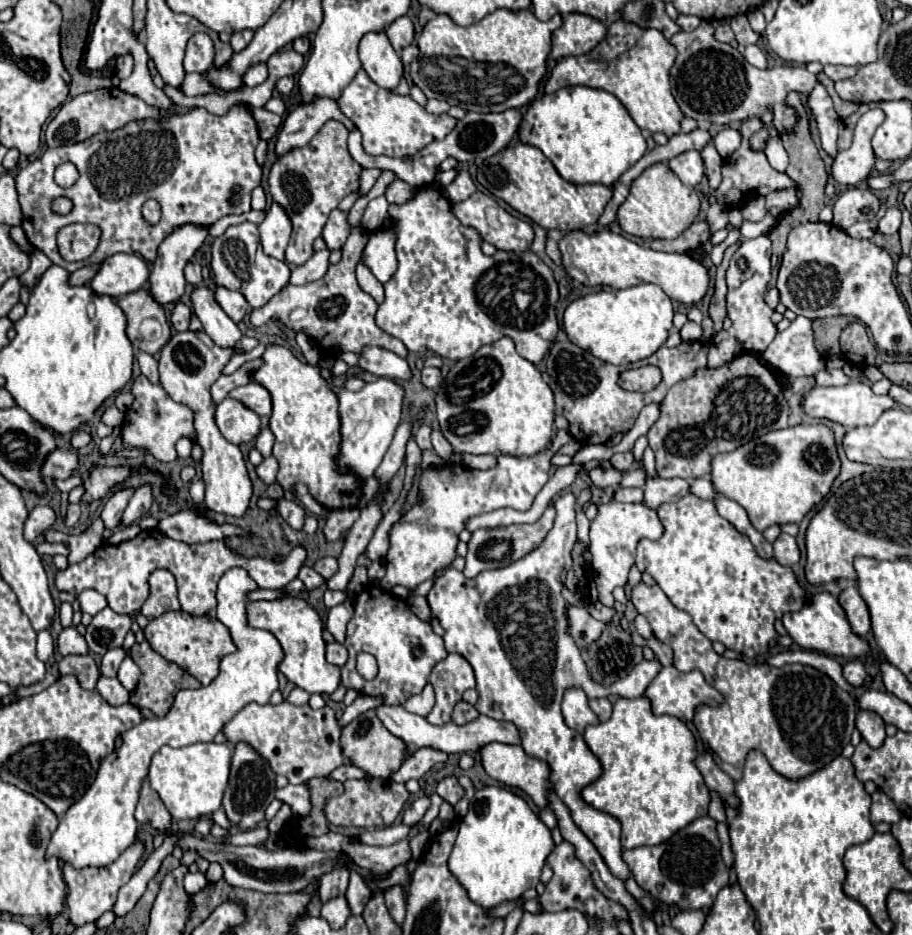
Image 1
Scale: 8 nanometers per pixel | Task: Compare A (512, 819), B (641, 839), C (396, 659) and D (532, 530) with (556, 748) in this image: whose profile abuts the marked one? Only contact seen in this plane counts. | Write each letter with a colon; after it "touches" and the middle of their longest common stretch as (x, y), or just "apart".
A: apart
B: touches (594, 781)
C: touches (444, 645)
D: touches (521, 557)

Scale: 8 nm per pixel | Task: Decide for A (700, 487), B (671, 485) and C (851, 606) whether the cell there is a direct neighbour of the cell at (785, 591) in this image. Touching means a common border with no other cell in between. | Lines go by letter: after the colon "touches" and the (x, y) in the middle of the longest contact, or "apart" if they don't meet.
A: touches (700, 497)
B: touches (672, 501)
C: apart

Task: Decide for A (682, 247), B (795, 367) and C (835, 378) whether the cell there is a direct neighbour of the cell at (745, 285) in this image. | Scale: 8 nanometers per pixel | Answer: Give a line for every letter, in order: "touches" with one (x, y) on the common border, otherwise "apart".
A: apart
B: touches (769, 343)
C: apart

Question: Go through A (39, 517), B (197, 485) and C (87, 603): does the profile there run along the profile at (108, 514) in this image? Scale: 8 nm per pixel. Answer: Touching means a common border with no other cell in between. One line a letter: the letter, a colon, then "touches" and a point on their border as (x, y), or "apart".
A: apart
B: apart
C: apart

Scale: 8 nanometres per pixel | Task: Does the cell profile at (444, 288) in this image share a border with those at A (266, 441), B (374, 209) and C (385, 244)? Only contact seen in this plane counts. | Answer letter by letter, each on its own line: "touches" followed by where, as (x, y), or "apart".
A: apart
B: touches (386, 215)
C: touches (394, 252)

